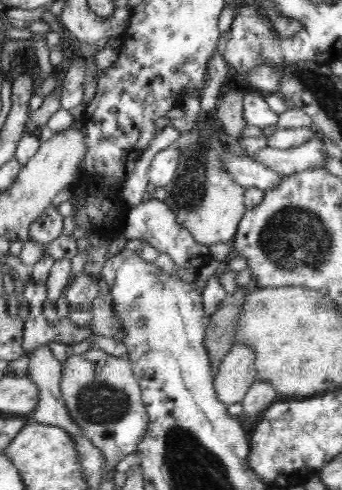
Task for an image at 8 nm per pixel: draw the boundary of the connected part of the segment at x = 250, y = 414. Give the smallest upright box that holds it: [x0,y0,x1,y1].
[240,380,280,423]

